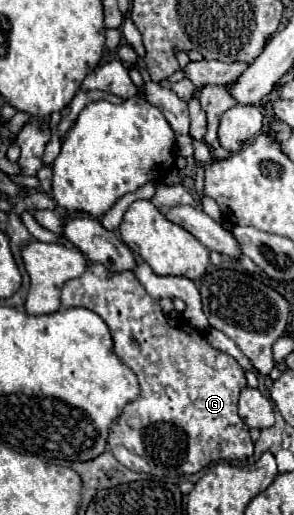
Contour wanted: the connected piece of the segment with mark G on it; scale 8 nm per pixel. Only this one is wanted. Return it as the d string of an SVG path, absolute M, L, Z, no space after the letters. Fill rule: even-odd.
M89 264L85 274L69 280L61 290L61 306L73 308L83 306L99 314L107 326L111 328L115 352L117 356L133 368L139 378L141 396L127 404L121 416L113 422L109 440L123 444L129 452L141 456L149 466L155 468L157 476L181 476L195 474L203 470L207 464L217 460L247 460L253 456L253 442L249 436L249 428L237 414L237 400L241 388L247 386L245 370L239 368L237 360L229 354L213 348L207 338L195 332L193 326L175 324L161 312L157 300L153 300L141 282L133 276L133 272L111 274L103 264ZM129 418L139 418L141 428L131 428Z

